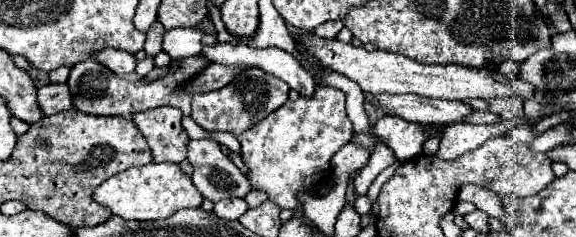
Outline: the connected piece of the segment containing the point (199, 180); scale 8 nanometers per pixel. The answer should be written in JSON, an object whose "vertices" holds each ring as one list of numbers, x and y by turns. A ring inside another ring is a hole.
{"vertices":[[214,139,190,141,188,161,194,167,194,187,214,203,226,197,246,197,252,189,244,173,224,155,222,145]]}

